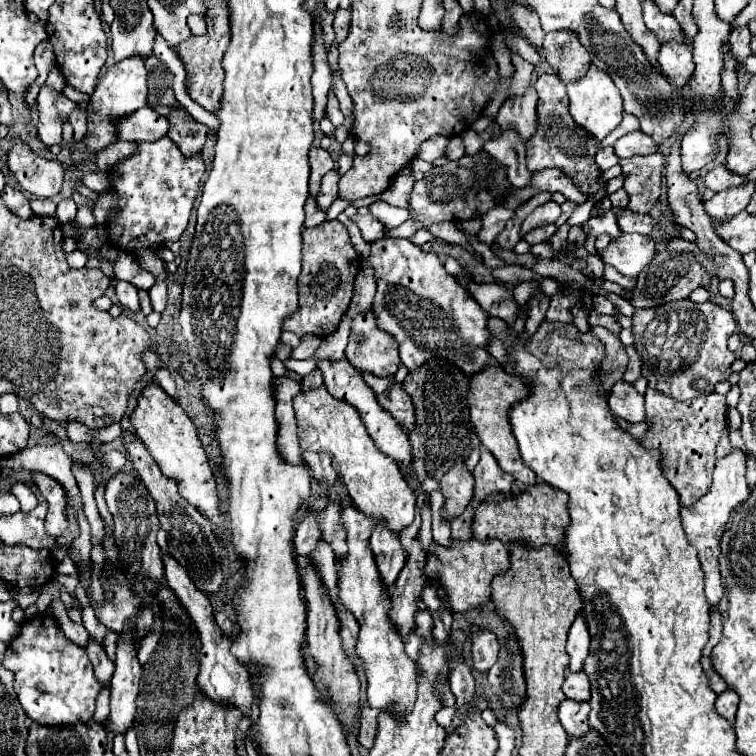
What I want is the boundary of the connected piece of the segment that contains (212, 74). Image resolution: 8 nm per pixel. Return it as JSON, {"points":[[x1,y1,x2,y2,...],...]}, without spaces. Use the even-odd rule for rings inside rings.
{"points":[[225,2,217,4,215,8,211,8,207,12,207,34,205,36,193,36,187,42,179,44,179,48,175,48,175,52,179,54,179,58,185,64,185,70,191,78,191,86,189,86,189,96,201,104,203,108,207,108,209,112,217,112,219,104,221,104,221,92,223,92,223,68,221,68,221,58,229,46,229,28,227,28,227,20,229,20,229,8]]}

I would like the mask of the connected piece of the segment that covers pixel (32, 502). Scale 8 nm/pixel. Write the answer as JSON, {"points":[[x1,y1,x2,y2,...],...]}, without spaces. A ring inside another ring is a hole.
{"points":[[13,480,11,486,9,486,9,490,11,490,11,494,15,494,17,500,21,502,21,512,29,512,29,510,33,510,33,508,37,506,37,496,35,496,33,488,31,488,27,482,23,482,23,480]]}

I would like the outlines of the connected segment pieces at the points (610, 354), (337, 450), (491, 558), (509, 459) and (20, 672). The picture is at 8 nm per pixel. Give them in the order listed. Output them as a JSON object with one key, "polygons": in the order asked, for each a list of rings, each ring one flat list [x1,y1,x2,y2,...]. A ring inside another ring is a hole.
{"polygons":[[[595,326,595,328,591,328,591,334,597,336,605,344,605,360,601,362,601,384,603,384,603,390,609,392,613,388,615,380,621,380,621,376,625,372,627,352,625,352,625,346,621,344,619,336,611,334,607,328]],[[321,384,319,388,301,390,293,398,293,408,297,418,297,436,301,450,327,452,331,456,333,468,339,472,353,504,361,512,383,520,393,532,399,532,401,528,411,524,415,516,415,492,405,482,399,464,395,464,391,456,383,454,375,446,355,406,337,400,335,396,331,396,325,384]],[[455,540,451,546,431,542,425,574,445,590,451,612,465,612,487,602,491,596,491,580,509,568,509,552,503,542,495,540]],[[487,366,479,372,475,372,469,378,469,392,467,392,467,400,469,400,469,412,471,412,471,422,475,426,475,432,481,440,481,444,493,454,497,456,499,466,513,474,517,482,531,486,537,482,535,472,531,472,531,468,527,468,519,456,519,448,515,444,515,436,511,432,511,424,509,424,509,416,507,410,513,402,521,400,521,396,525,396,527,386,519,376,509,374,505,368,501,366]],[[37,614,21,622,17,638,5,650,3,666,15,674,15,692,25,714,39,724,87,722,95,710,101,684,93,676,91,660,81,646,73,644,51,614]]]}

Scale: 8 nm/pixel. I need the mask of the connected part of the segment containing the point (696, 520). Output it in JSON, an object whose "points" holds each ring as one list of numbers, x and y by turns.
{"points":[[731,448,731,452,723,458,717,458,715,470,713,470,713,484,709,488,709,492,697,500,691,508,683,508,681,506,681,520,683,520,683,530,687,534,687,540,699,550,699,560,705,572,705,594,711,606,715,606,723,594,723,586,721,586,721,574,719,574,719,540,723,534,725,524,731,518,731,512,749,496,749,486,745,480,745,452,739,448]]}

